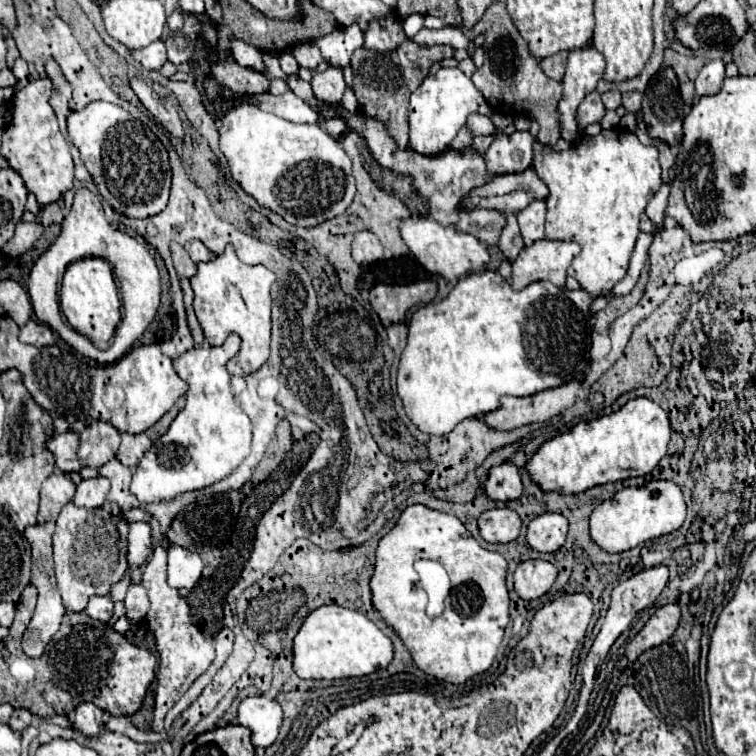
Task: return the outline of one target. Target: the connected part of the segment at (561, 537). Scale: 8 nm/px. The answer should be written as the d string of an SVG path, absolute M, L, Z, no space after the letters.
M543 513L527 525L527 543L533 551L555 553L567 539L567 519L561 513Z

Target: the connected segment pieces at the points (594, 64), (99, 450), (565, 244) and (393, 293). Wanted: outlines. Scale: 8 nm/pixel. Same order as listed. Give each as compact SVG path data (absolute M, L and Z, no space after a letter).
M577 49L569 51L567 71L563 77L563 97L559 101L559 117L561 117L561 137L565 141L575 141L583 135L575 119L575 111L583 97L597 87L597 81L603 77L605 57L595 49Z
M91 421L81 433L79 447L79 463L83 467L103 467L109 459L115 457L121 437L119 431L105 421Z
M541 239L529 247L523 247L513 261L511 287L515 291L547 279L557 287L565 287L567 267L579 255L579 245L573 241L549 241Z
M417 281L411 285L375 285L369 291L369 303L379 315L381 323L389 327L405 319L407 311L417 303L431 303L437 293L437 283Z

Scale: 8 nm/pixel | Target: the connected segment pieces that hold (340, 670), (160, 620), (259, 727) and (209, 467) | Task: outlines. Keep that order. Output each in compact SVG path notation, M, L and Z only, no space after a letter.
M323 605L309 613L293 639L293 669L301 679L343 679L369 675L393 659L393 643L365 615L339 605Z
M155 545L153 557L143 571L143 587L147 589L147 597L151 601L151 607L145 615L145 625L147 625L147 631L155 637L155 645L159 651L153 731L163 731L165 713L177 703L177 699L183 695L183 691L189 689L191 683L201 673L207 671L207 667L211 665L211 661L215 657L211 639L203 637L203 633L191 623L187 601L183 597L179 597L177 589L167 585L167 567L163 561L167 561L167 551L163 545Z
M265 695L247 697L239 705L239 725L251 731L251 743L255 747L269 747L279 735L283 711L275 699L267 699Z
M229 335L221 347L199 345L175 359L177 375L189 385L185 395L187 401L169 425L169 431L161 435L159 441L163 445L153 445L135 467L129 491L141 503L167 503L185 491L209 487L233 473L249 455L251 421L235 403L229 373L225 369L225 363L237 355L239 347L239 335Z

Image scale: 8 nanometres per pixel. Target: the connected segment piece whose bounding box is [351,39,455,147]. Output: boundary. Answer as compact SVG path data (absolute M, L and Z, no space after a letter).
M407 39L399 49L387 51L387 53L375 53L367 49L357 49L351 57L353 67L353 91L357 95L359 107L365 115L381 119L381 123L387 125L389 137L395 139L399 147L407 147L407 107L409 107L409 95L421 85L421 81L427 77L427 71L433 63L453 57L455 49L447 45L433 45L433 47L421 47Z

